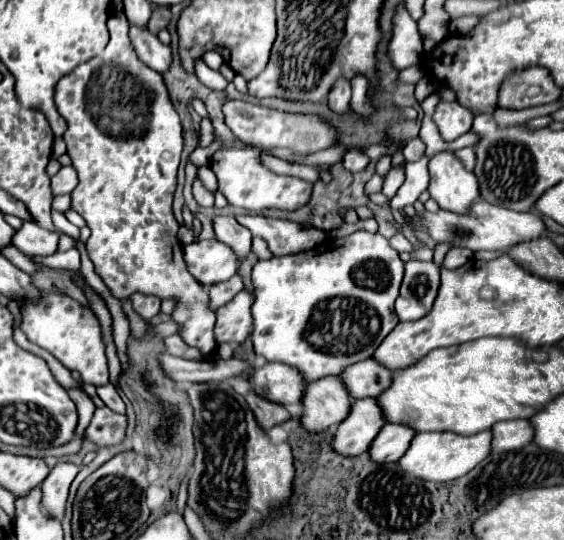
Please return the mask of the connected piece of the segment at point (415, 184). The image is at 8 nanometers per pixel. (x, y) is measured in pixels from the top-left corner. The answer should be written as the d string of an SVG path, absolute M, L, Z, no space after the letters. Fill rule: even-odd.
M422 157L416 162L408 162L405 173L404 183L398 189L398 193L390 199L392 209L400 209L400 211L412 205L418 199L418 195L428 187L428 181L430 181L428 157Z

